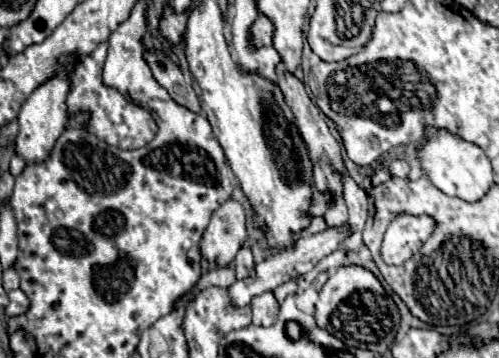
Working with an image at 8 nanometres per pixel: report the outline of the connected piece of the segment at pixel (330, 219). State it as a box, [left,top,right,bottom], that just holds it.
[325,195,347,227]

